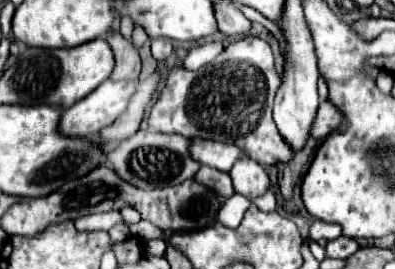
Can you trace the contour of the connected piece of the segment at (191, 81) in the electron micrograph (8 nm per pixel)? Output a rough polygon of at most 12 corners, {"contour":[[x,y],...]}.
{"contour":[[260,37],[172,69],[148,127],[294,153],[272,119],[280,75]]}

